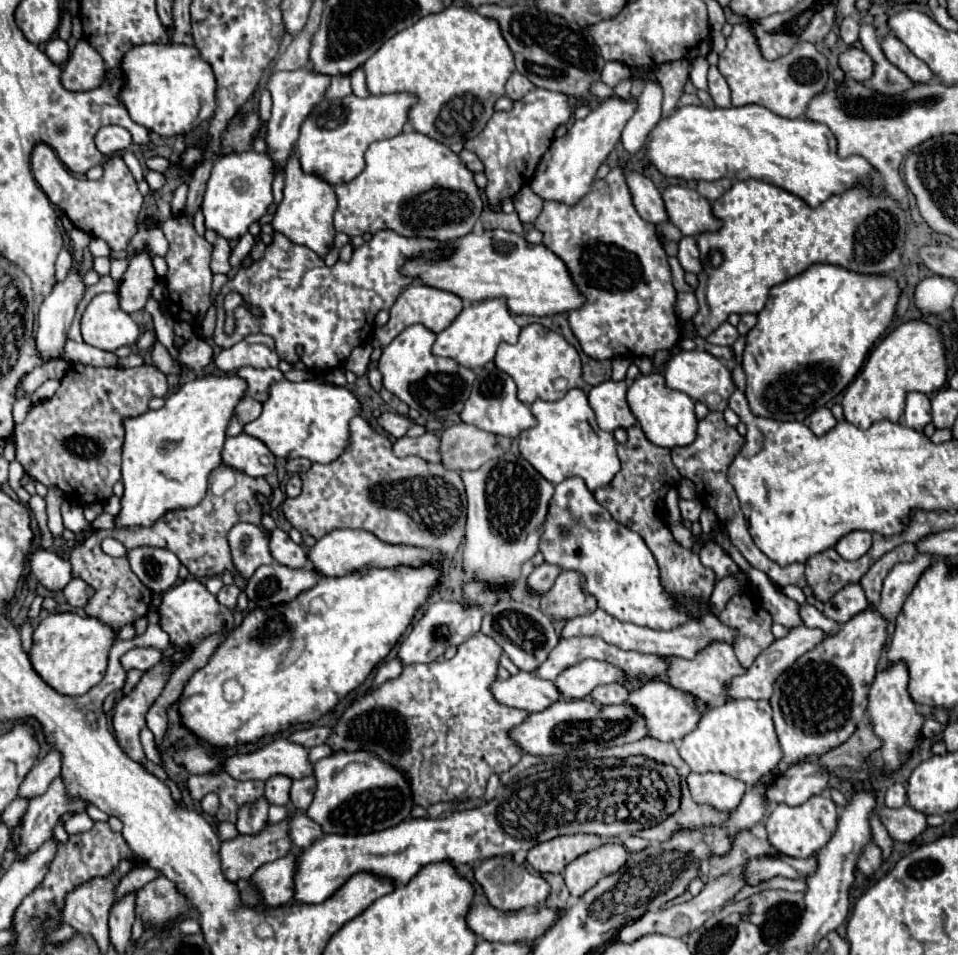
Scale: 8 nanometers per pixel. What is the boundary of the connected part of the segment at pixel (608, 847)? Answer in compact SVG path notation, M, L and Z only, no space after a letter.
M606 843L568 863L562 875L570 895L584 895L598 879L618 871L626 863L626 857L628 853L620 843Z

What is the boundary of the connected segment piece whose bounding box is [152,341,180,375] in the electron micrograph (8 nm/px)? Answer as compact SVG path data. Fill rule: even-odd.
M156 341L154 347L152 347L152 359L154 359L154 365L156 365L162 373L166 373L166 375L170 375L170 373L172 373L172 375L180 375L180 365L172 361L168 349L166 349L160 341Z

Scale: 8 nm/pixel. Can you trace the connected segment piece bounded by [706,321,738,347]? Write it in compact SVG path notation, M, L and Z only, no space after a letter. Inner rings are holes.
M726 321L726 323L722 323L706 341L708 341L708 343L714 343L714 345L728 345L728 347L732 347L736 339L738 339L736 327L732 327L732 325Z

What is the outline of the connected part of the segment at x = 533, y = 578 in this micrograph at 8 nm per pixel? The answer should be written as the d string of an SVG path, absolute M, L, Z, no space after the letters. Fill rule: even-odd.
M542 563L538 565L532 575L526 579L528 589L532 589L536 595L544 595L546 591L550 591L550 587L554 585L556 577L562 573L562 567L552 565L552 563Z

